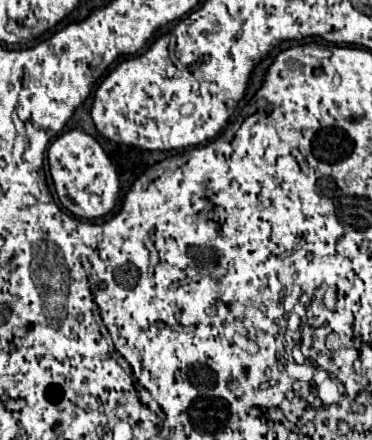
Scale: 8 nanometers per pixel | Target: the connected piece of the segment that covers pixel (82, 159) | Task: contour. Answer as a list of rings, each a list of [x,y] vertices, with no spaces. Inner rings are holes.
[[[80,129],[62,133],[48,149],[48,167],[54,179],[54,187],[58,187],[59,202],[72,215],[82,219],[96,219],[112,211],[118,198],[118,167],[108,159],[92,135]]]

